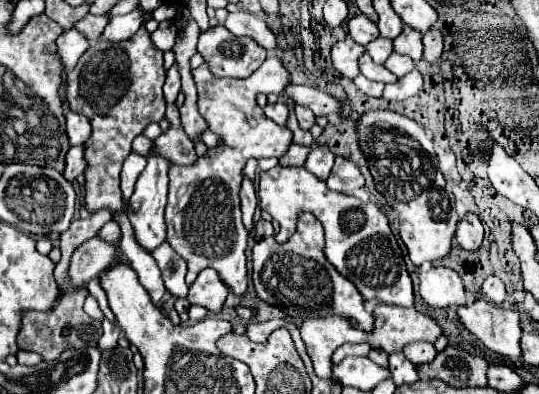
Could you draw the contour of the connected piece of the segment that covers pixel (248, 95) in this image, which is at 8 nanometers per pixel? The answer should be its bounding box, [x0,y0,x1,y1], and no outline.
[165,55,293,295]

